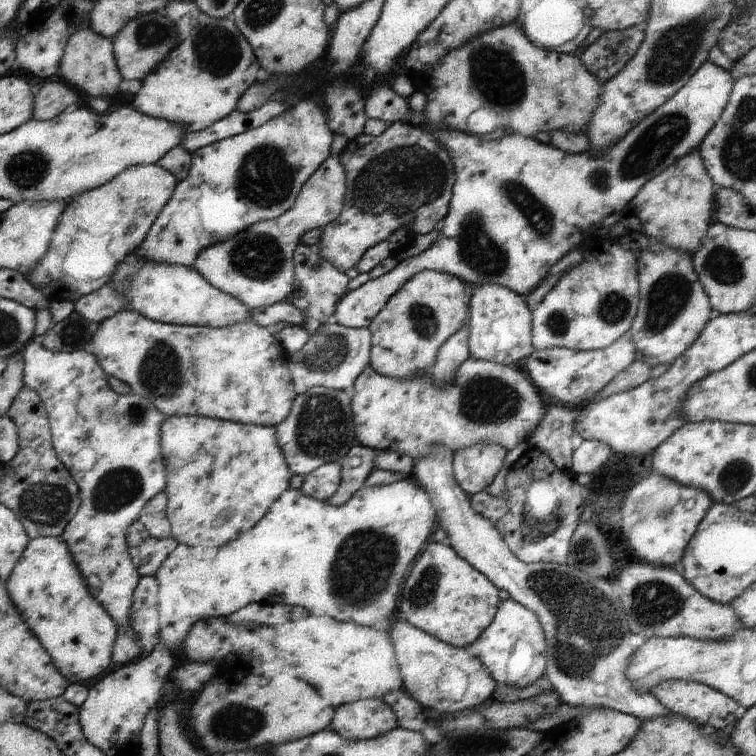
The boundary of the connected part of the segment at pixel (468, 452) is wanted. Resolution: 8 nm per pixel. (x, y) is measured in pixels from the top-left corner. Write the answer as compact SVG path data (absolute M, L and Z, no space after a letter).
M476 444L454 451L453 474L468 495L485 491L502 472L506 448L498 444Z

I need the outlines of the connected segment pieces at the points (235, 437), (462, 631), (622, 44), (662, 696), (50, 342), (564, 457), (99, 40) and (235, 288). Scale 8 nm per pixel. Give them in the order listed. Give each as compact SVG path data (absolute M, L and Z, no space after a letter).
M173 416L168 417L162 422L160 426L160 448L162 451L162 458L165 462L166 467L166 488L164 492L168 497L168 502L166 506L166 518L170 523L171 537L176 540L178 544L186 544L186 546L196 547L196 548L220 548L232 540L236 540L242 532L248 532L250 528L254 528L256 524L270 508L275 500L290 486L290 478L293 474L290 474L288 466L286 466L286 461L284 456L282 456L282 449L276 442L276 432L274 432L273 426L254 426L251 424L238 424L237 422L228 422L225 420L218 420L208 417L201 416Z
M432 541L427 544L426 550L414 562L414 568L410 570L408 580L402 584L403 588L399 597L396 617L446 644L466 648L476 642L478 636L492 624L492 619L498 612L498 605L500 604L498 588L481 572L472 568L466 560L462 560L462 557L458 556L458 553L454 552L450 546L443 542L435 543Z
M639 25L624 30L604 31L596 42L588 45L580 54L582 66L600 83L608 82L636 54L644 37L645 31Z
M666 680L666 682L658 684L658 686L654 686L650 693L664 708L668 708L671 712L685 716L685 718L693 720L696 724L717 731L722 730L729 724L736 723L746 712L741 704L738 704L727 694L694 681Z
M74 311L66 320L52 325L48 332L34 335L32 340L52 352L71 353L87 350L98 325L99 323L90 322Z
M547 401L546 412L538 428L528 440L530 447L541 450L554 462L560 472L572 471L572 432L575 428L576 408L563 406L554 401Z
M78 28L71 33L60 61L59 76L68 86L94 98L119 94L120 82L123 80L114 58L112 40L104 38L91 28Z
M328 156L320 165L320 168L304 183L302 190L299 192L296 202L290 210L284 214L270 219L260 220L246 228L244 232L238 232L238 236L218 242L214 246L205 248L198 254L193 267L218 290L237 298L242 304L249 309L269 307L278 302L288 300L294 284L294 250L301 243L301 238L314 229L323 229L327 224L336 220L342 212L343 206L348 199L346 194L346 174L345 168L340 164L340 156Z

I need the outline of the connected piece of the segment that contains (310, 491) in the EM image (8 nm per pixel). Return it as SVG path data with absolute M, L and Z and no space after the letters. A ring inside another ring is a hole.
M328 463L305 475L300 490L306 496L326 502L338 490L340 481L341 466L339 463Z

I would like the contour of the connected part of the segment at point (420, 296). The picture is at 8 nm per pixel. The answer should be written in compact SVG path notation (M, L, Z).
M438 271L420 272L395 292L372 320L369 365L374 372L398 380L428 377L442 344L467 326L469 304L467 285L460 278Z

